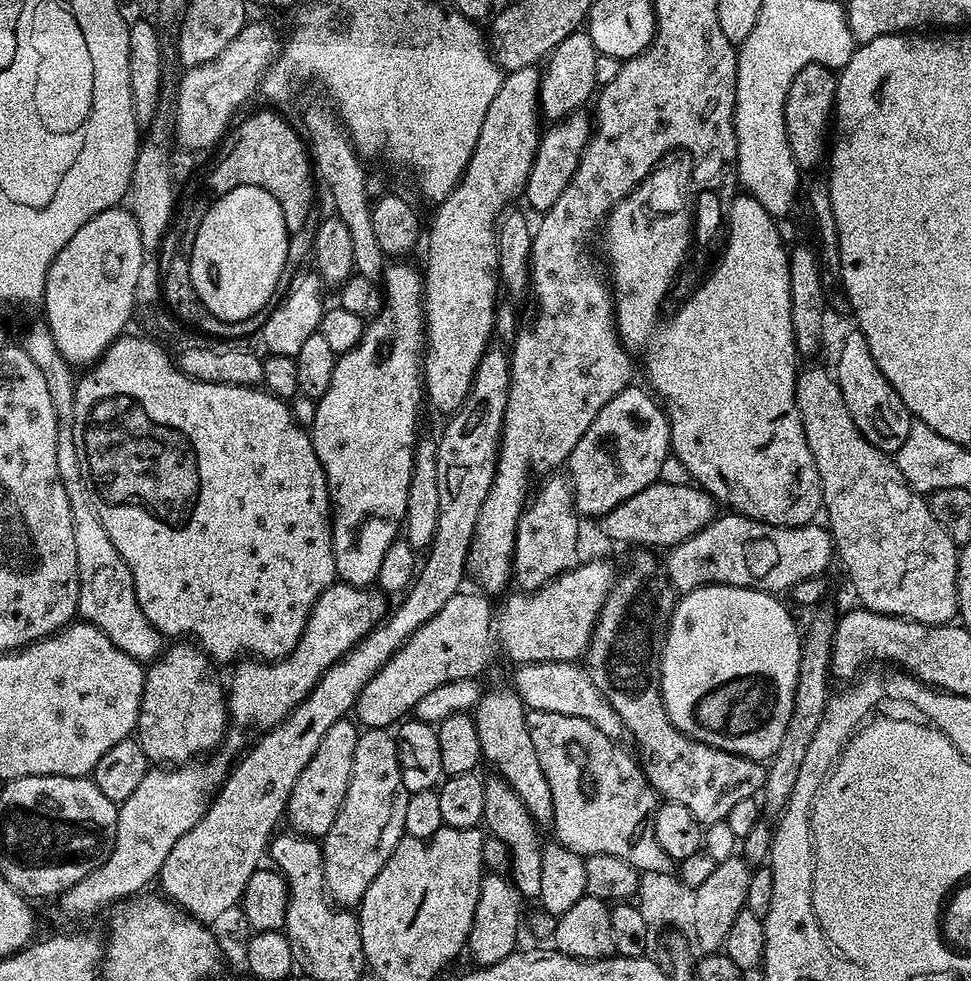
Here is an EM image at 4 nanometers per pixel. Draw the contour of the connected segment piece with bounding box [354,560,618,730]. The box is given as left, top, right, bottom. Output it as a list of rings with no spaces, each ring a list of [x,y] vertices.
[[[588,560],[585,564],[577,563],[540,588],[516,590],[513,596],[505,595],[503,597],[505,600],[500,604],[500,621],[497,622],[496,628],[492,625],[492,604],[488,601],[491,599],[487,595],[476,590],[455,592],[450,602],[446,602],[446,606],[442,606],[442,610],[438,610],[434,618],[430,618],[410,636],[403,648],[399,648],[375,672],[370,682],[366,682],[366,686],[360,691],[360,697],[356,700],[355,719],[361,725],[364,723],[365,729],[391,729],[397,722],[403,721],[415,709],[416,704],[422,702],[426,694],[430,694],[430,690],[438,690],[438,686],[446,686],[446,682],[479,677],[480,671],[496,656],[496,636],[500,639],[501,650],[516,666],[545,663],[548,660],[579,661],[587,653],[588,642],[592,639],[592,632],[596,628],[596,619],[600,616],[608,591],[617,579],[618,572],[612,569],[612,564],[608,560]]]

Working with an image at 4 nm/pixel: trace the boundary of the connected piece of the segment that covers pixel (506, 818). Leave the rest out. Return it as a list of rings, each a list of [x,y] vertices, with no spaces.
[[[495,774],[489,776],[490,778],[487,777],[484,780],[486,802],[483,803],[483,827],[508,848],[510,879],[516,885],[521,897],[525,901],[539,901],[542,890],[542,854],[544,853],[542,839],[540,840],[541,829],[530,814],[530,810],[526,810],[522,798],[518,798],[518,794],[514,794],[514,790],[509,784],[501,776]]]

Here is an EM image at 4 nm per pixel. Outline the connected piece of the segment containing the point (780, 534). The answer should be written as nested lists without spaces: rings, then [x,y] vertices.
[[[739,514],[724,515],[728,516],[717,515],[697,533],[667,549],[665,556],[668,557],[663,557],[662,567],[677,593],[693,592],[711,584],[725,584],[759,592],[784,594],[798,586],[800,582],[823,577],[826,573],[824,571],[831,566],[832,560],[834,564],[832,534],[827,527],[820,525],[819,528],[819,523],[803,524],[797,528],[783,528],[763,524]]]

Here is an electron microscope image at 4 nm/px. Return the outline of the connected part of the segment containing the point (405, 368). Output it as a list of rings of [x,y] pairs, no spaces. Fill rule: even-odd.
[[[392,262],[385,267],[382,277],[384,292],[388,295],[384,300],[385,308],[372,321],[369,319],[365,323],[364,332],[361,334],[357,345],[337,359],[334,366],[334,378],[330,378],[330,390],[326,390],[326,394],[322,394],[322,398],[315,401],[316,413],[312,416],[312,424],[310,423],[314,454],[318,454],[318,462],[322,462],[322,470],[326,474],[326,482],[328,483],[328,498],[332,501],[332,549],[336,559],[336,575],[350,588],[368,588],[379,581],[382,558],[386,558],[386,550],[390,550],[392,543],[401,535],[402,525],[405,523],[407,514],[407,500],[388,500],[388,496],[396,496],[396,488],[392,488],[392,484],[404,484],[404,476],[411,476],[412,474],[408,468],[404,468],[404,444],[408,444],[408,440],[418,440],[416,415],[420,412],[420,400],[422,404],[426,396],[425,389],[422,387],[422,361],[426,351],[426,325],[422,303],[424,281],[421,269],[419,267],[415,268],[412,264],[404,263],[408,262]]]

